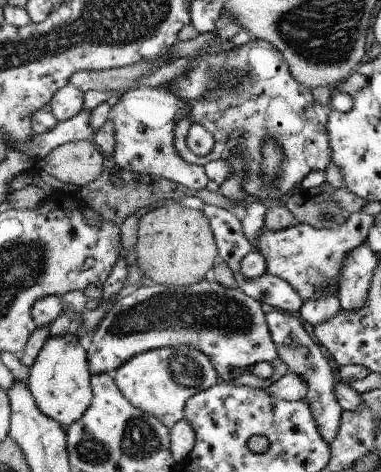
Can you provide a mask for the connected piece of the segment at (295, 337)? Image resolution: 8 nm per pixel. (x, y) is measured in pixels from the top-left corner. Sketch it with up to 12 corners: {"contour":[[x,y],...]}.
{"contour":[[266,308],[288,372],[307,382],[317,430],[336,440],[344,407],[332,359],[299,318]]}

